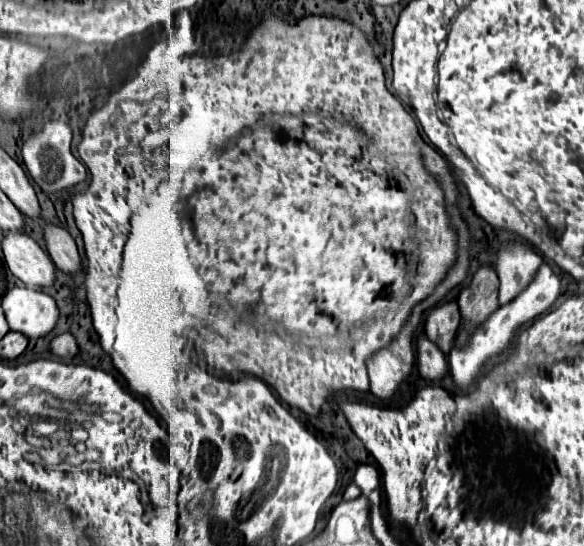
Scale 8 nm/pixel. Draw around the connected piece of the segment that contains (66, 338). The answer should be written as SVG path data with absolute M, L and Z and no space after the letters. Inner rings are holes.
M69 332L53 336L49 348L53 350L53 354L57 354L61 358L73 358L77 354L77 342L75 342L75 338Z

